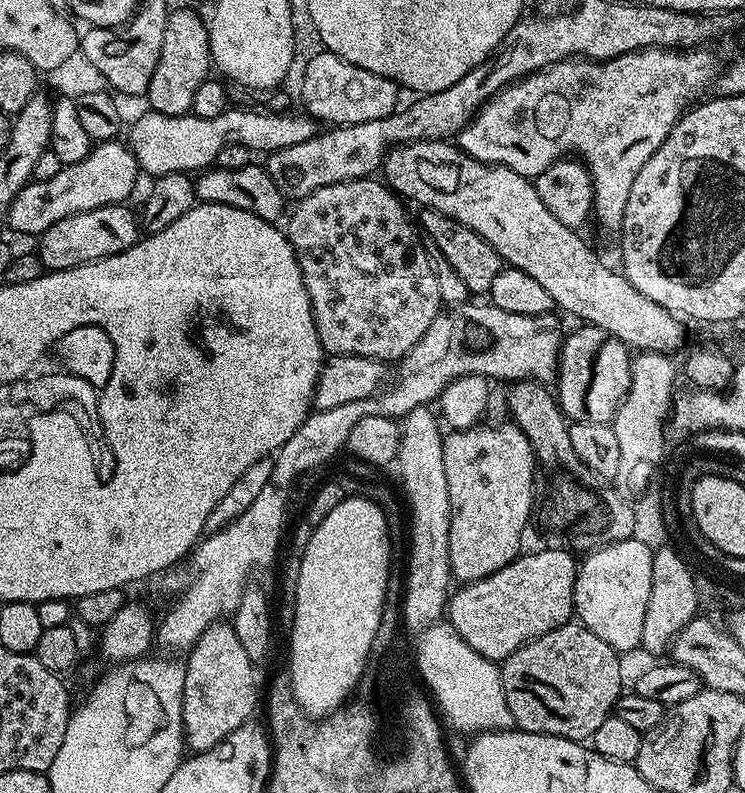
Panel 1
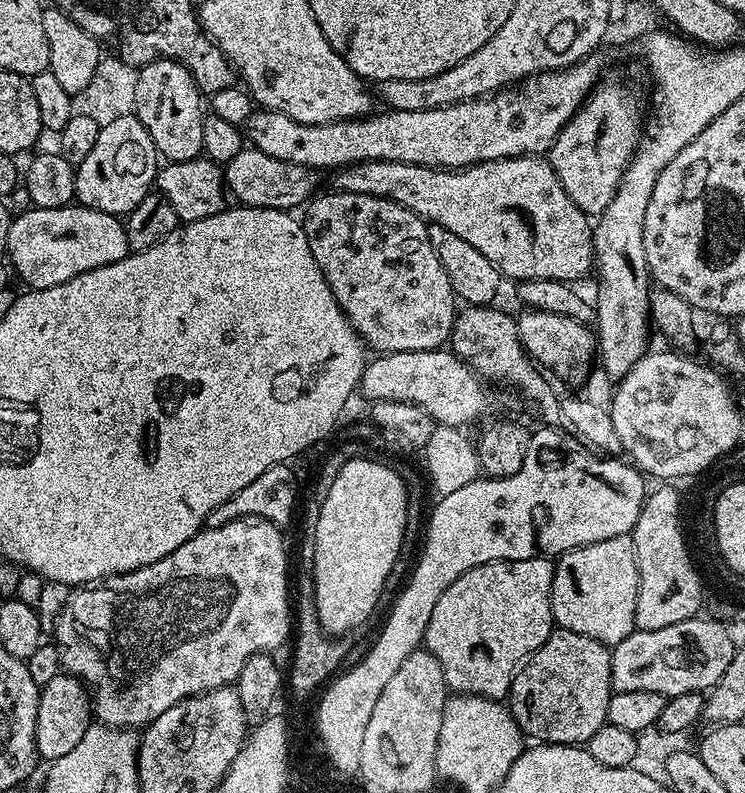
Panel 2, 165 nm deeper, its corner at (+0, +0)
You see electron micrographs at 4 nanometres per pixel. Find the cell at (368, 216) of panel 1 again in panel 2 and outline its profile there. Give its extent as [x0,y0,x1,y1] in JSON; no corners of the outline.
[302,190,458,354]

